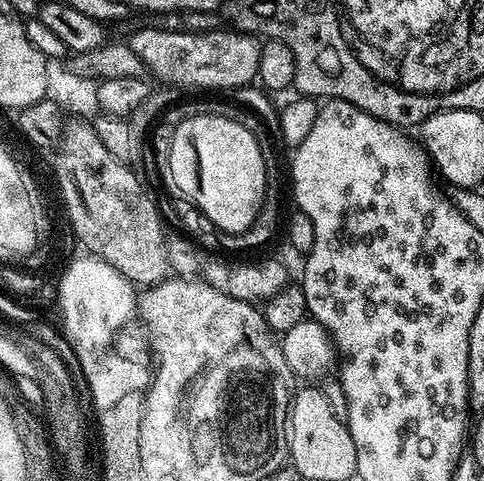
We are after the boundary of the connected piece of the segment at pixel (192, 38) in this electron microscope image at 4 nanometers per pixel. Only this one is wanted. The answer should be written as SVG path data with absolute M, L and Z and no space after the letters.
M154 26L141 28L127 40L152 73L189 88L229 88L236 90L257 80L261 44L254 37L236 30L211 33L168 33Z

